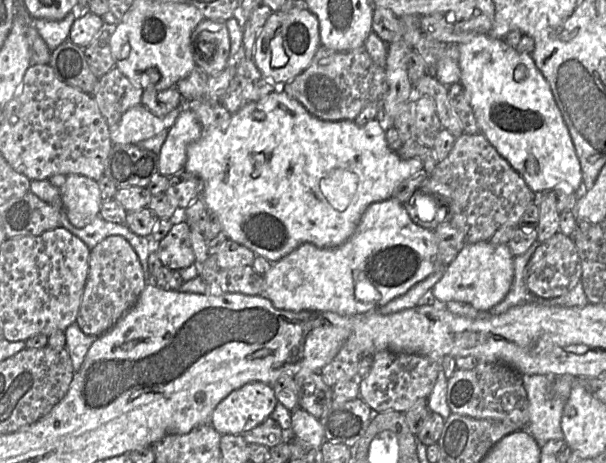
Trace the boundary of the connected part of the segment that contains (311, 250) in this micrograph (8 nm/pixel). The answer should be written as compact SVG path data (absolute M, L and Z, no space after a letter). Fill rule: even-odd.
M389 198L369 205L355 232L339 247L327 249L305 243L288 256L273 263L264 275L264 296L279 310L328 311L341 316L361 315L375 311L392 299L405 294L414 285L441 268L443 264L434 230L413 223L404 205Z

